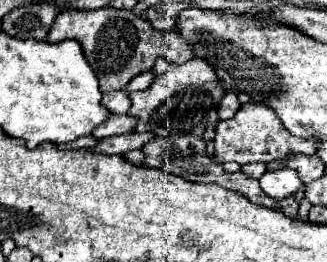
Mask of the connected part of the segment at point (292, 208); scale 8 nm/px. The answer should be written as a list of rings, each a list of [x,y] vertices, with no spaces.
[[[156,136],[156,138],[152,138],[152,142],[144,144],[144,166],[146,168],[166,170],[170,174],[186,178],[188,182],[218,184],[218,186],[222,186],[226,190],[244,194],[250,202],[254,202],[258,206],[268,206],[268,208],[282,210],[290,218],[296,218],[296,214],[298,214],[298,202],[292,196],[284,198],[284,200],[268,198],[268,194],[264,194],[264,190],[260,190],[260,184],[258,184],[256,178],[250,178],[244,172],[226,172],[222,166],[214,164],[206,154],[206,142],[202,138],[198,138],[198,136],[176,136],[176,138],[158,138]]]

